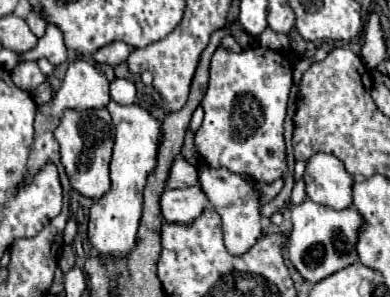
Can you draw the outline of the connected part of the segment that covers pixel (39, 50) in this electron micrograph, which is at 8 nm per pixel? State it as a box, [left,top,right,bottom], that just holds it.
[19,24,67,64]

